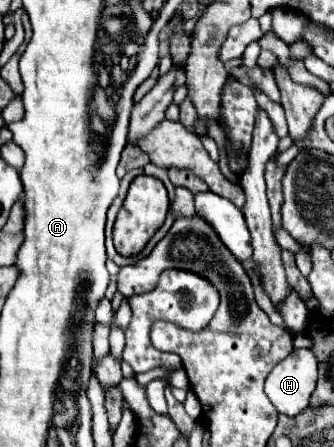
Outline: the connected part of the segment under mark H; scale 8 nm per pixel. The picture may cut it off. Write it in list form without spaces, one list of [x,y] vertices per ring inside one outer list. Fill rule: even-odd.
[[[295,348],[285,360],[281,360],[265,380],[265,394],[269,396],[271,404],[277,412],[287,416],[297,416],[309,406],[309,396],[315,390],[317,382],[317,358],[309,348]]]

